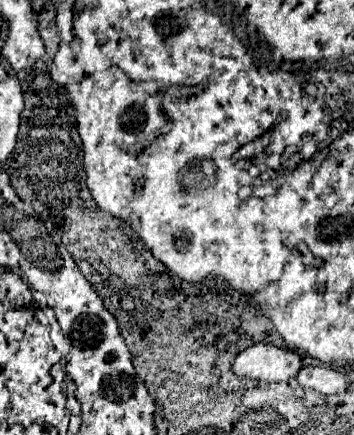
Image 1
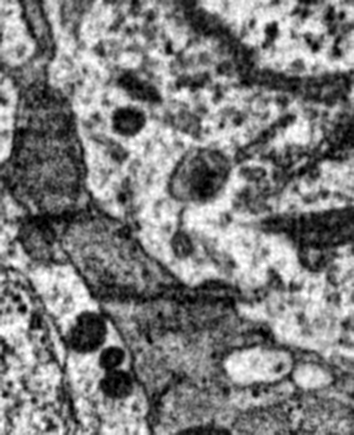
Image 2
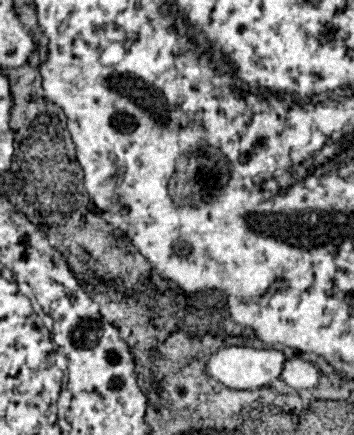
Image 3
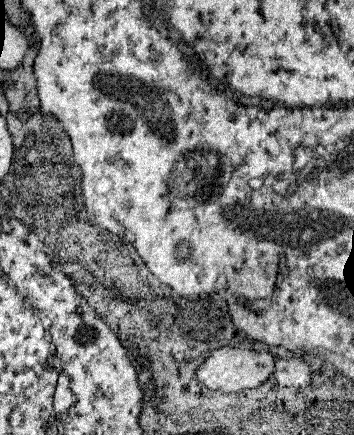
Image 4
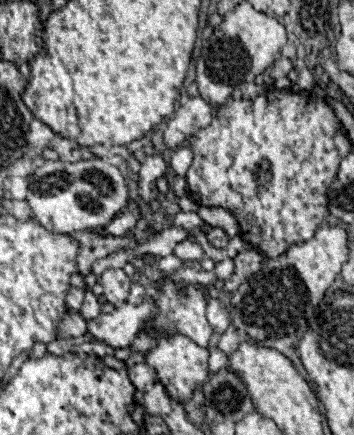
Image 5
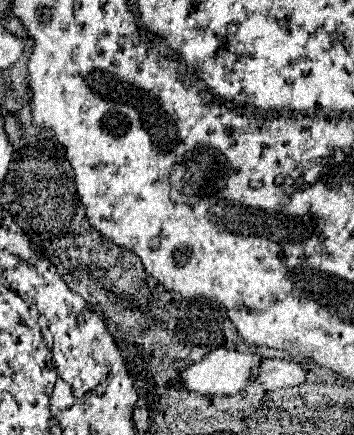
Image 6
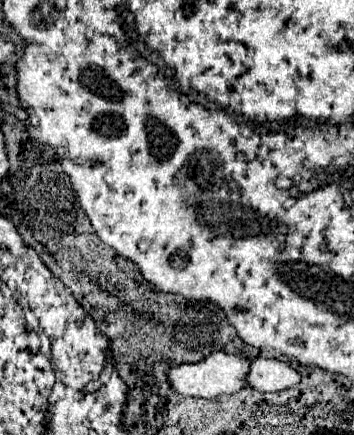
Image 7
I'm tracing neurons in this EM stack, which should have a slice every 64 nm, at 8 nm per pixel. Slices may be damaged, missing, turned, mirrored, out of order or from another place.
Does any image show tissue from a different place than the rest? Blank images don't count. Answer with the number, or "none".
5

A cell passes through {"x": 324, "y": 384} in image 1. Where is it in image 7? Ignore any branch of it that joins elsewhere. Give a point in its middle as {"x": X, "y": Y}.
{"x": 267, "y": 376}

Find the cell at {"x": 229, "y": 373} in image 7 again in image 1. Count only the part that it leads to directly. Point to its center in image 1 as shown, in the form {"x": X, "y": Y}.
{"x": 273, "y": 365}

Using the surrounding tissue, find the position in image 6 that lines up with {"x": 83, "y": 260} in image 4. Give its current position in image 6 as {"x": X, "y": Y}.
{"x": 83, "y": 260}

